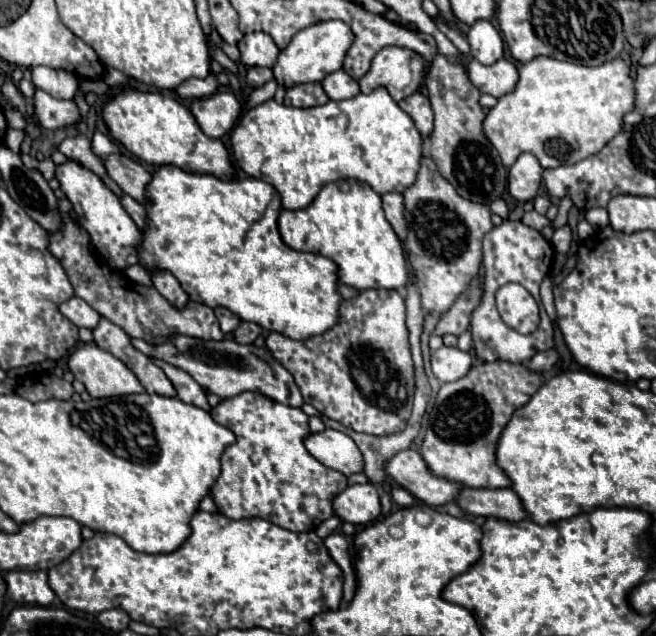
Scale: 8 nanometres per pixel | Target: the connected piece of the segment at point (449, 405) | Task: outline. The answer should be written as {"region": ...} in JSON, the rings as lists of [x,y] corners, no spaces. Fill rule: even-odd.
{"region":[[[505,360],[477,364],[467,376],[443,384],[429,414],[429,426],[421,446],[421,456],[431,472],[469,488],[509,488],[511,480],[497,464],[497,440],[513,412],[525,406],[541,384],[543,376],[539,372]]]}

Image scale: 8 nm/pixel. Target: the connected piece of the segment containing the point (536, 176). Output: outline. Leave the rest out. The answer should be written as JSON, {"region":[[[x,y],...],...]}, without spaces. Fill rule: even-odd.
{"region":[[[521,154],[509,170],[509,194],[519,202],[533,200],[543,180],[543,168],[533,154]]]}

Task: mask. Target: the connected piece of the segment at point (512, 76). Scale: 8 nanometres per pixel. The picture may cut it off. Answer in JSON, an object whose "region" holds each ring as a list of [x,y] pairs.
{"region":[[[477,60],[469,62],[469,80],[483,92],[495,98],[513,92],[517,86],[517,64],[511,60],[497,60],[491,66],[485,66]]]}

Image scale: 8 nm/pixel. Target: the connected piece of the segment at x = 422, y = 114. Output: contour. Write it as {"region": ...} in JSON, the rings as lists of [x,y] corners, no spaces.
{"region":[[[415,92],[409,98],[401,100],[399,106],[413,118],[417,130],[423,134],[423,138],[429,138],[433,130],[433,108],[429,104],[429,98],[423,92]]]}

